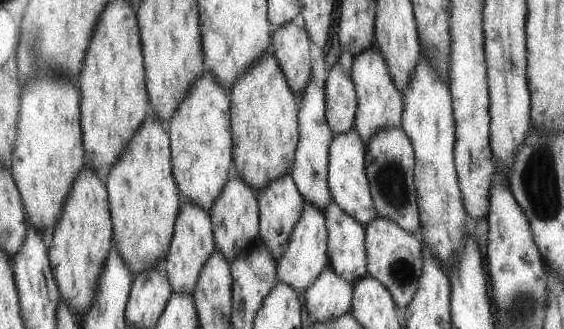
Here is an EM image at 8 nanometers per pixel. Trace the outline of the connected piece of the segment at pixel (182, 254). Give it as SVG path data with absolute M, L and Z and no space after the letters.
M191 200L181 203L179 213L177 213L175 223L173 223L173 235L171 235L171 241L169 241L167 255L164 256L160 264L160 268L167 276L171 293L189 293L189 295L193 293L203 263L215 250L214 243L209 212L203 211L203 207L199 207Z

